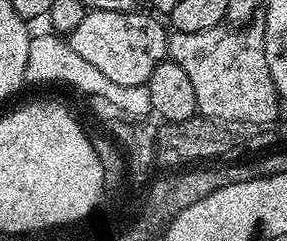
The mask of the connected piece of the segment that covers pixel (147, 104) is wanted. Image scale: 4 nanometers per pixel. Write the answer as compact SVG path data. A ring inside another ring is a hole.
M46 31L41 35L34 34L28 45L27 69L25 80L31 83L65 83L87 95L110 101L116 108L123 109L130 118L141 119L152 112L150 91L147 85L123 86L110 81L95 65L90 65L71 49L69 43L58 34Z

